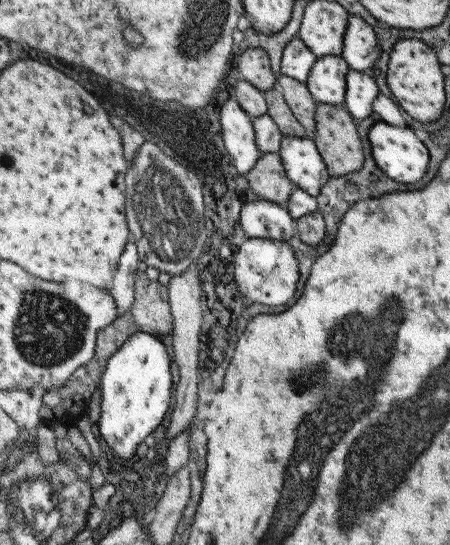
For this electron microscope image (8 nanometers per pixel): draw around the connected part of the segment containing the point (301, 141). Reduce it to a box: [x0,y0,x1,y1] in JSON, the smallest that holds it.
[279,136,327,197]

